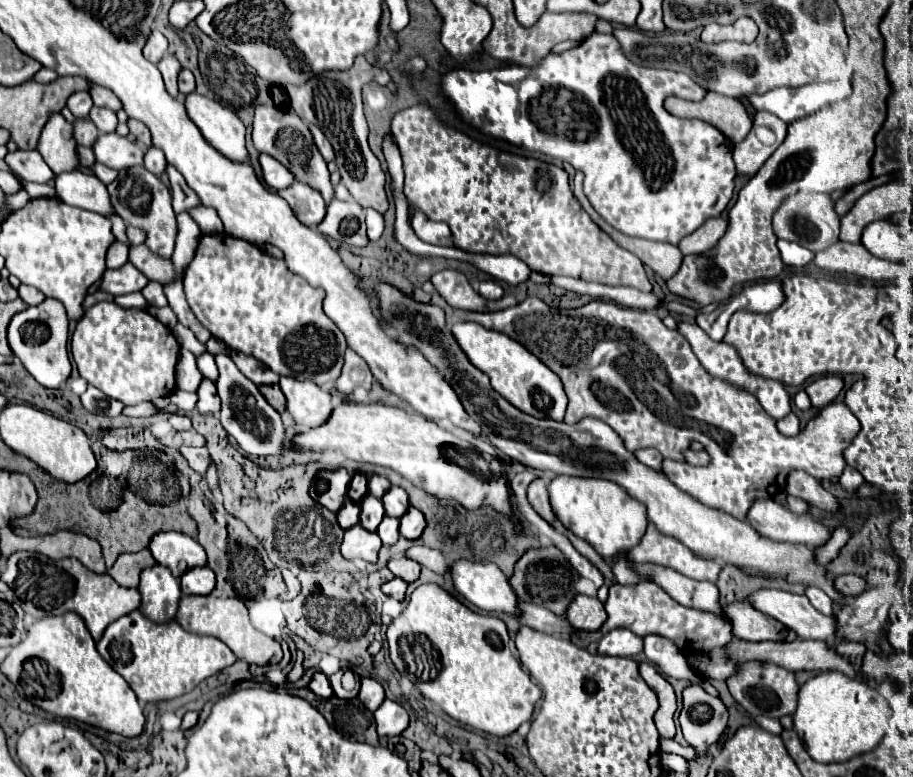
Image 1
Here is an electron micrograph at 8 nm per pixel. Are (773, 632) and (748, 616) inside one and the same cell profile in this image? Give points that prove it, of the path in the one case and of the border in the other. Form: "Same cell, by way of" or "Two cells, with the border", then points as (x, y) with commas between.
Same cell, by way of (756, 618)

